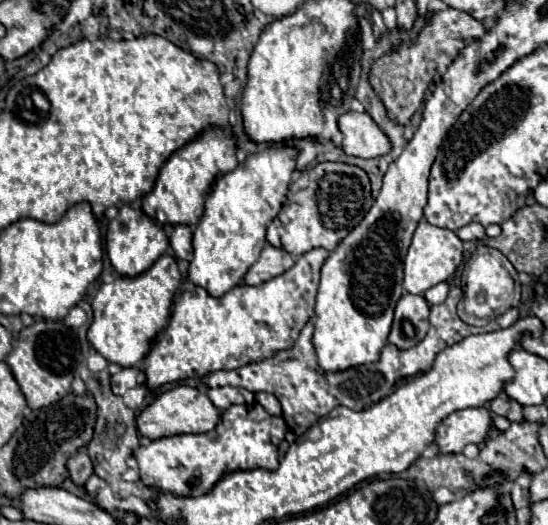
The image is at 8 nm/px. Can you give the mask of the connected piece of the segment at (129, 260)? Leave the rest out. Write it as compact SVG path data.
M122 206L118 210L118 216L108 224L106 232L106 252L110 258L112 268L122 278L136 278L142 272L146 272L160 256L168 250L168 238L166 232L156 226L144 212L134 210L132 206Z

